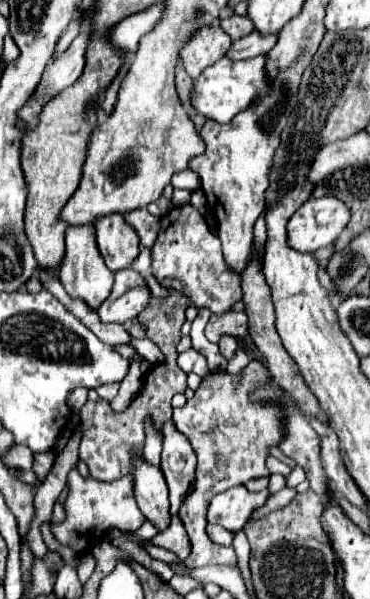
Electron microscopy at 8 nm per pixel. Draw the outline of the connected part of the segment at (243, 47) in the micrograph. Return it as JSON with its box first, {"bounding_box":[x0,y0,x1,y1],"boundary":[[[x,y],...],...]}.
{"bounding_box":[226,35,276,61],"boundary":[[[246,35],[238,41],[232,43],[230,51],[226,51],[226,57],[238,61],[238,59],[250,59],[256,55],[262,55],[266,51],[270,51],[276,45],[276,35]]]}

